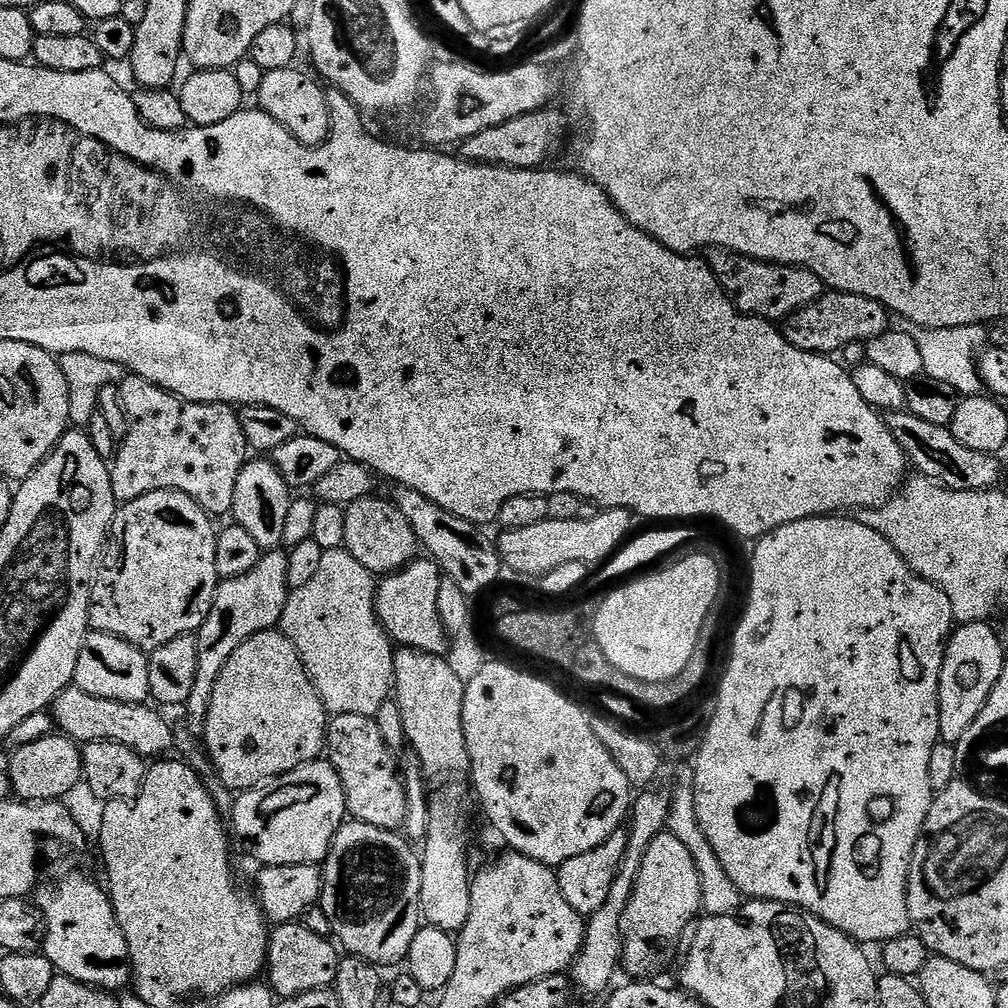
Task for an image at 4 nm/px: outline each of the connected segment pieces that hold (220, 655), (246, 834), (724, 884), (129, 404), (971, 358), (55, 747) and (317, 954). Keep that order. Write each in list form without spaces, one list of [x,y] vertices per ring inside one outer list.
[[[268,550],[261,555],[254,570],[246,570],[246,574],[230,576],[217,583],[214,606],[200,631],[195,633],[198,646],[198,678],[194,678],[194,690],[190,690],[186,711],[188,724],[196,734],[204,731],[218,674],[222,674],[222,666],[230,662],[230,654],[234,654],[234,650],[238,650],[238,646],[242,646],[242,642],[246,642],[254,634],[271,632],[279,625],[290,591],[286,578],[287,569],[288,552]]]
[[[327,759],[311,760],[308,764],[298,766],[294,770],[290,770],[284,776],[277,776],[276,779],[268,781],[266,784],[260,785],[259,788],[249,788],[246,792],[241,792],[235,797],[236,805],[232,808],[232,824],[230,820],[230,828],[236,836],[252,851],[252,856],[257,860],[257,865],[260,866],[286,866],[287,864],[314,864],[317,866],[323,865],[328,859],[328,851],[332,848],[332,840],[338,834],[338,830],[346,822],[348,816],[348,807],[346,806],[346,794],[342,782],[338,778],[336,768]]]
[[[691,759],[680,760],[675,763],[674,786],[671,791],[671,808],[668,811],[667,831],[678,838],[686,850],[689,850],[699,870],[699,880],[702,882],[703,911],[710,916],[733,915],[742,904],[742,894],[733,884],[733,880],[726,874],[725,868],[718,861],[718,856],[710,846],[709,840],[702,832],[701,824],[697,818],[697,806],[694,799],[694,770],[695,763]]]
[[[128,374],[123,378],[125,380],[119,381],[118,387],[124,413],[128,415],[128,433],[123,436],[110,464],[112,489],[117,501],[137,500],[158,490],[174,490],[193,496],[209,516],[227,517],[232,510],[238,474],[250,459],[250,445],[237,409],[230,404],[195,404],[180,400],[174,394],[146,382],[146,378],[141,376]]]
[[[896,316],[895,331],[910,334],[918,351],[922,353],[923,375],[935,378],[938,382],[946,382],[946,386],[954,386],[961,397],[979,396],[985,391],[983,380],[980,379],[978,357],[985,351],[988,340],[988,328],[983,324],[967,324],[953,328],[931,328],[918,326],[918,322],[910,322],[910,318]]]
[[[53,734],[42,738],[38,742],[30,742],[30,746],[22,746],[11,753],[12,761],[6,766],[6,773],[11,784],[11,791],[24,802],[56,802],[67,792],[76,788],[76,783],[81,783],[84,774],[84,757],[81,745],[63,734]]]
[[[303,922],[277,924],[268,937],[266,980],[280,998],[317,992],[320,988],[335,985],[341,959],[337,945],[329,937],[308,930]]]

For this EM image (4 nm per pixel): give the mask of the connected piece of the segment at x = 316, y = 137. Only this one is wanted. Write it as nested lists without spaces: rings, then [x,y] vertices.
[[[293,66],[263,73],[259,77],[260,89],[257,90],[256,96],[260,99],[259,111],[277,120],[288,133],[298,138],[298,142],[318,148],[331,137],[333,127],[325,85],[311,71],[309,72],[303,72],[300,66]]]

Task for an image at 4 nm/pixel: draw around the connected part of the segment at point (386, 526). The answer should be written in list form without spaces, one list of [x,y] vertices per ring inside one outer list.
[[[369,498],[348,505],[344,547],[366,570],[373,574],[391,574],[411,564],[418,556],[418,541],[410,522],[402,518],[396,505],[387,499]]]

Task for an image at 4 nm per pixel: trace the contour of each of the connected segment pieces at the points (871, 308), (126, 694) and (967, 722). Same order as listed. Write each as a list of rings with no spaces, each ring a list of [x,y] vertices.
[[[825,291],[820,299],[783,321],[782,331],[786,339],[803,352],[840,354],[846,346],[878,338],[889,331],[890,313],[874,298],[866,298],[849,292]]]
[[[89,631],[82,646],[82,654],[78,654],[74,684],[86,690],[86,694],[94,694],[94,698],[127,704],[145,703],[152,695],[148,656],[130,642],[112,636],[109,632]]]
[[[983,620],[961,624],[948,638],[938,686],[938,726],[940,740],[945,744],[959,745],[963,735],[974,726],[978,714],[982,714],[990,690],[1002,678],[1002,666],[1006,663],[1004,644],[990,625]]]

